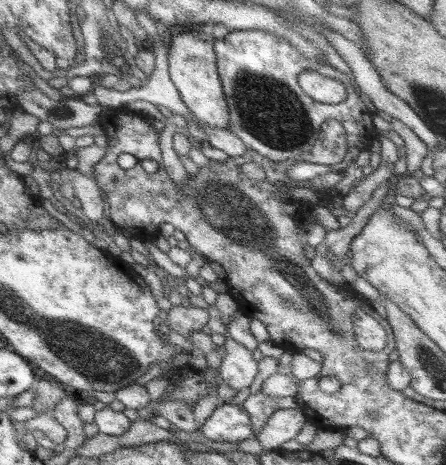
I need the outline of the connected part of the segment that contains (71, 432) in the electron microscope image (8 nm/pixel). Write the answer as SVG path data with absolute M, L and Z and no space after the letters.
M68 392L67 396L63 397L52 409L53 417L67 431L67 437L62 443L65 449L76 449L86 442L87 437L83 432L84 421L79 417L77 403L72 392Z

